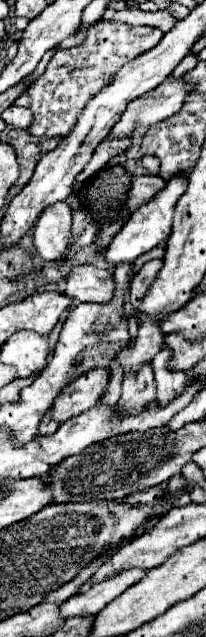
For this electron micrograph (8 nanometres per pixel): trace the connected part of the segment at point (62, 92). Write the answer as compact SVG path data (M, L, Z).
M98 21L88 33L84 35L82 45L60 49L48 63L46 71L38 81L18 97L20 107L28 107L34 115L28 131L34 137L66 137L66 133L72 131L76 125L78 113L84 109L84 105L114 77L114 73L126 65L126 61L146 53L152 45L158 45L158 41L164 37L164 33L156 27L134 27L118 21Z

